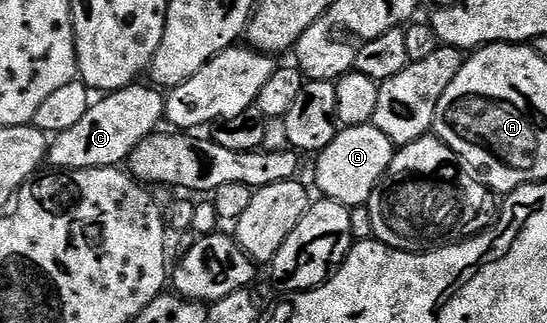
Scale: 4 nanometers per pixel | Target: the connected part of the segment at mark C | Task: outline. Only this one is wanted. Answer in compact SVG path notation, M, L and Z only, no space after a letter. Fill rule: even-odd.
M135 82L118 92L103 95L98 101L95 99L80 122L49 141L49 167L54 170L113 168L129 161L132 150L140 146L144 138L154 135L166 114L165 95L157 87L143 84Z

